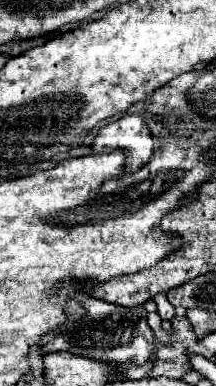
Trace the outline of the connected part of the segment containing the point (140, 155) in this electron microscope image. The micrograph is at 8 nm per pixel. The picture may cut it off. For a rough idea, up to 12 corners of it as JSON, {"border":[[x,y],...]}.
{"border":[[142,117],[102,125],[94,153],[124,151],[126,171],[150,161],[158,141]]}

